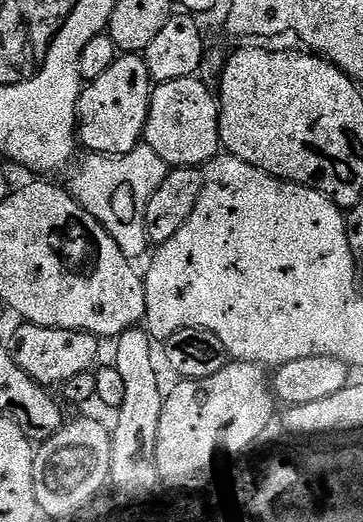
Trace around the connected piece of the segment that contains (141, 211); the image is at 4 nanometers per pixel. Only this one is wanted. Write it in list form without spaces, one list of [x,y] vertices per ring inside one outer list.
[[[143,143],[126,155],[111,157],[105,153],[88,153],[85,158],[80,166],[75,166],[76,174],[70,184],[73,199],[102,223],[129,259],[137,259],[144,252],[147,254],[150,242],[146,235],[146,207],[150,207],[150,199],[154,199],[154,191],[162,187],[169,165]]]

